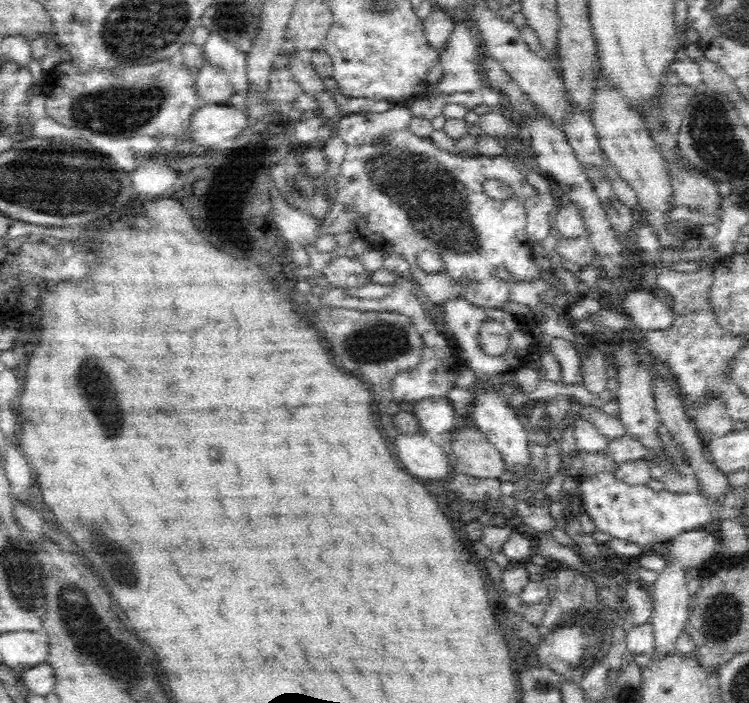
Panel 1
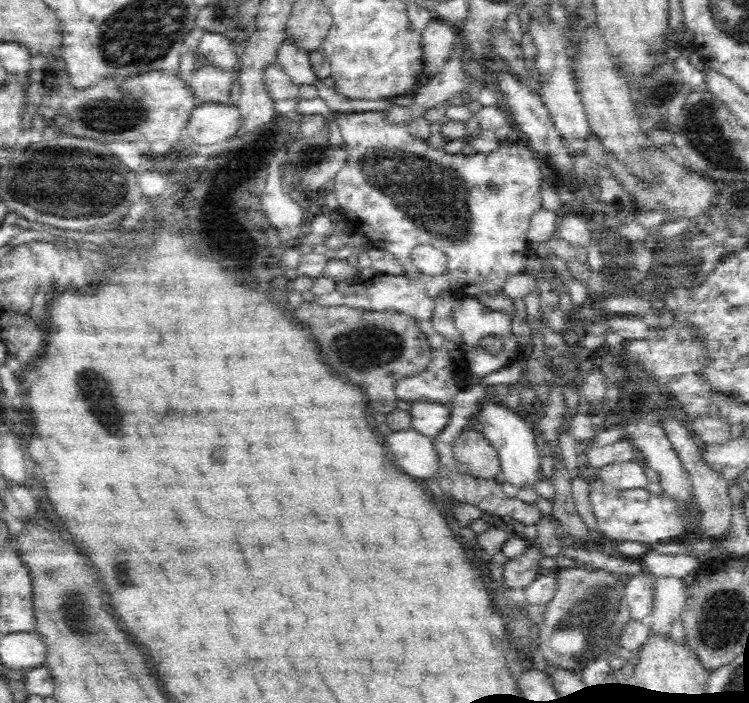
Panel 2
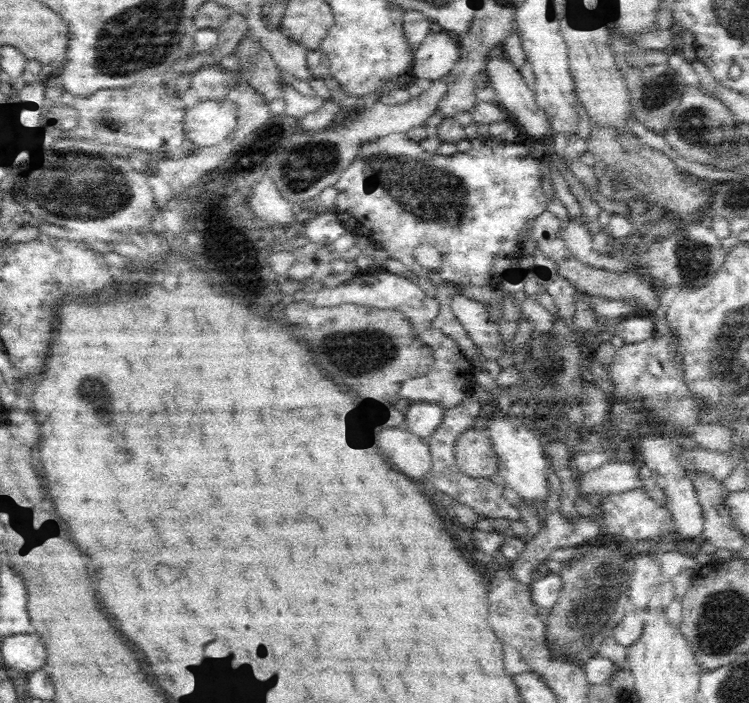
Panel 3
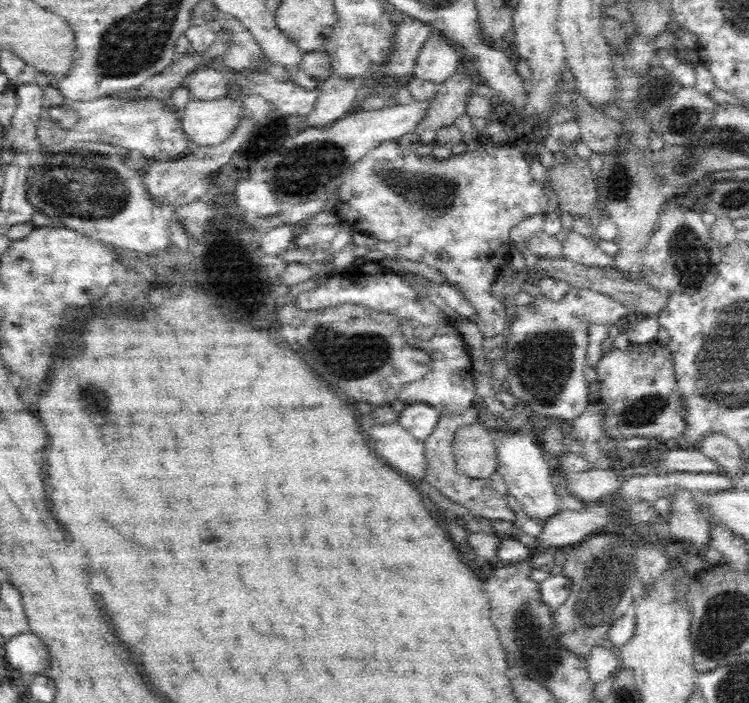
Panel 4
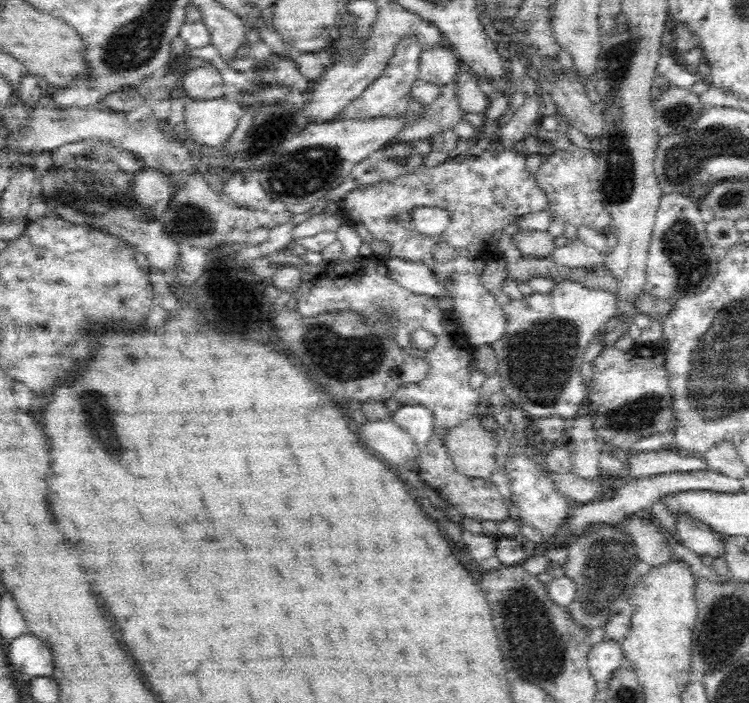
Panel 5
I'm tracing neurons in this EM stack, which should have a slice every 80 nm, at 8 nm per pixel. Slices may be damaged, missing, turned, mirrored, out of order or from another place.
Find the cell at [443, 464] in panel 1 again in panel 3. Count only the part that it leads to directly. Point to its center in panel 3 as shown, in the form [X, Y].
[410, 455]

